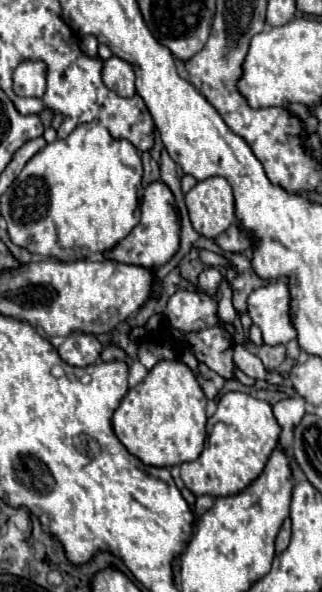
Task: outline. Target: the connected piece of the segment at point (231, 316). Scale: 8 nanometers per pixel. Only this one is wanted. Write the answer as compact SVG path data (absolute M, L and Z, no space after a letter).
M222 280L219 286L221 298L218 302L218 317L224 323L233 323L236 317L236 311L232 304L232 292L227 292L227 282Z

